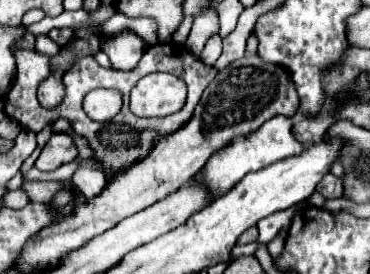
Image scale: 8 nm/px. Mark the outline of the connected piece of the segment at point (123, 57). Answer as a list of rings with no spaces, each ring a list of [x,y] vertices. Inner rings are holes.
[[[120,32],[112,36],[100,34],[98,40],[100,40],[100,50],[108,54],[116,70],[134,68],[146,50],[146,44],[134,32]]]

